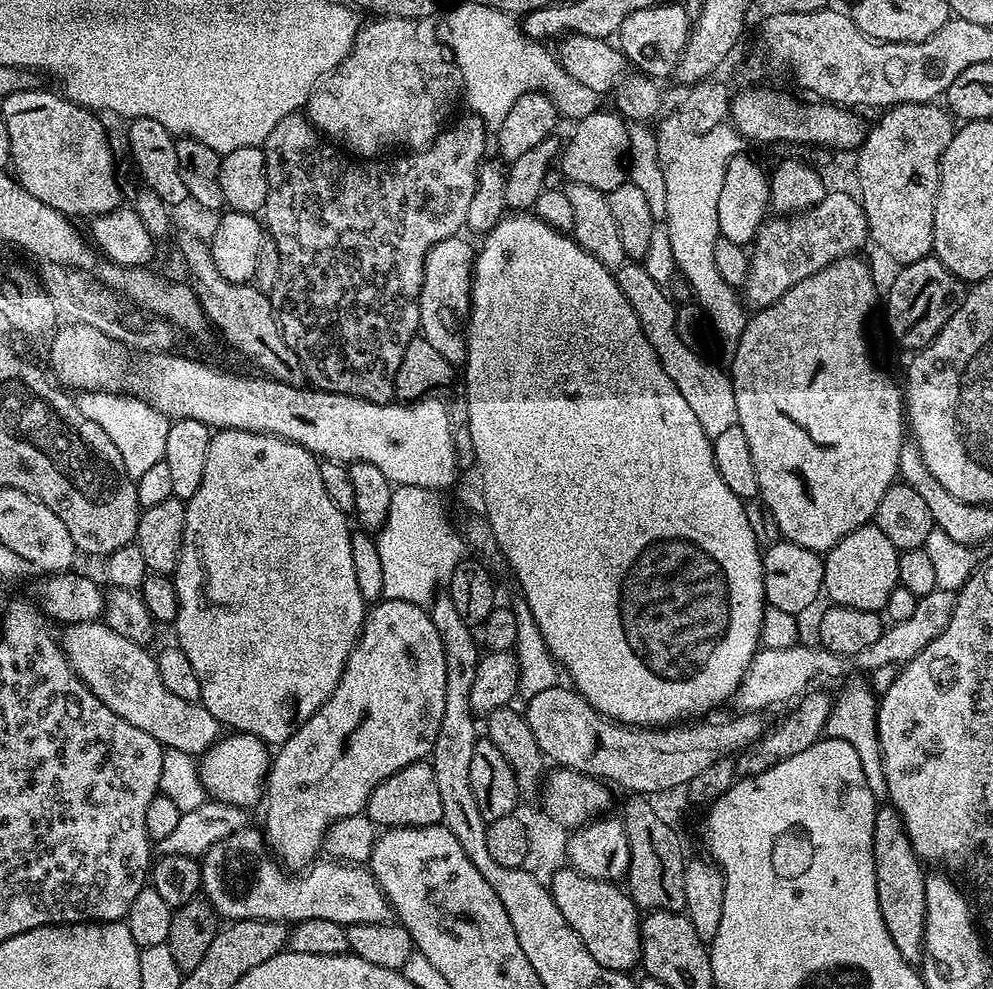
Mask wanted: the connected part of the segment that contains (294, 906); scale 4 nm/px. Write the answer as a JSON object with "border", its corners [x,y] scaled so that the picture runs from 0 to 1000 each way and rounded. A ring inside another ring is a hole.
{"border":[[[251,835],[242,841],[237,841],[234,845],[229,845],[224,851],[220,851],[216,855],[211,855],[211,859],[206,861],[201,870],[201,896],[203,899],[204,909],[208,910],[218,922],[218,925],[227,931],[235,930],[276,930],[279,932],[301,932],[311,930],[312,928],[328,928],[328,932],[340,932],[347,936],[363,933],[390,933],[396,927],[394,914],[389,909],[387,901],[381,896],[379,889],[375,886],[374,881],[370,877],[343,872],[333,868],[322,868],[317,871],[309,880],[303,881],[301,885],[295,884],[293,881],[287,880],[282,871],[274,865],[267,848],[265,840],[256,839],[257,836]]]}

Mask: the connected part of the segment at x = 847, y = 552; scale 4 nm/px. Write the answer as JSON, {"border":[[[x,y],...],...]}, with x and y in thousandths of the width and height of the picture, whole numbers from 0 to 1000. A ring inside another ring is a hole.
{"border":[[[881,528],[862,534],[852,544],[848,544],[830,562],[830,599],[839,612],[847,611],[860,617],[886,619],[892,613],[892,605],[906,589],[904,564],[906,558],[884,536]]]}

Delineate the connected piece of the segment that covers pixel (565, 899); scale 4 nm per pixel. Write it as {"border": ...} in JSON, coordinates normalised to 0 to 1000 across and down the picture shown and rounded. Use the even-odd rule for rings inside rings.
{"border":[[[569,876],[558,884],[554,901],[566,928],[574,932],[578,944],[586,948],[586,957],[594,961],[598,973],[606,973],[614,981],[635,984],[636,978],[646,974],[645,932],[646,923],[640,913],[627,897],[611,890],[584,886],[582,880]]]}

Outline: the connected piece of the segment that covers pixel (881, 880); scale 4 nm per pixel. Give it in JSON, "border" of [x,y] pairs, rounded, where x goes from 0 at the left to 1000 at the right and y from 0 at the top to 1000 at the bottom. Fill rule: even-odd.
{"border":[[[887,814],[881,823],[880,835],[881,896],[885,920],[904,963],[915,974],[922,975],[930,968],[933,880],[919,859],[911,833],[901,816]]]}

